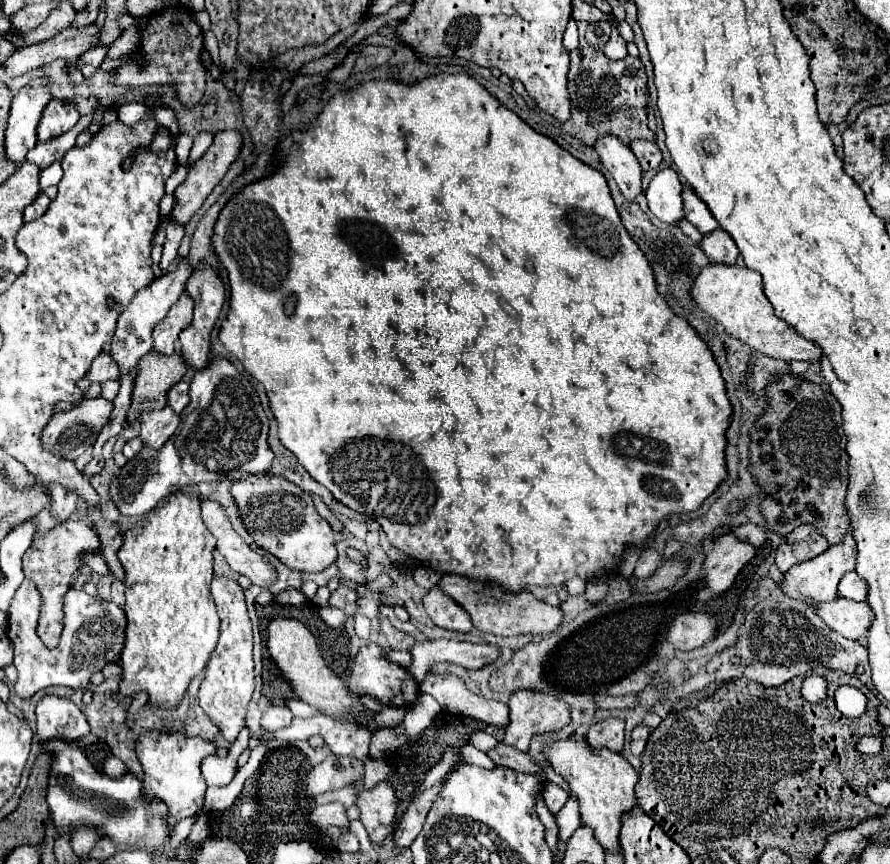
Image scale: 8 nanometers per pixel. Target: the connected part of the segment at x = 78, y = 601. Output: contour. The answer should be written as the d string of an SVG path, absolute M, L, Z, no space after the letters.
M24 580L16 590L8 610L8 638L14 644L14 666L18 670L18 682L14 690L20 698L32 698L38 690L48 686L68 686L82 690L88 686L94 672L100 672L110 662L118 662L126 630L126 616L118 604L90 596L84 590L70 590L64 598L64 632L60 644L52 650L46 648L36 634L38 614L40 594L30 580Z

